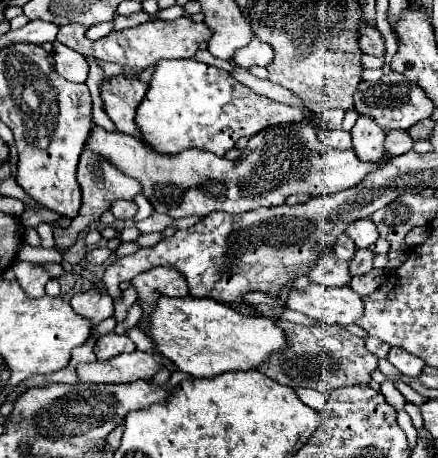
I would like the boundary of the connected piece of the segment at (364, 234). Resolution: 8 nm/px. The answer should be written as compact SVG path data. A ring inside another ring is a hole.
M371 218L355 220L353 224L349 224L347 234L353 238L357 248L369 248L379 238L379 232L377 232L377 228L375 228Z

